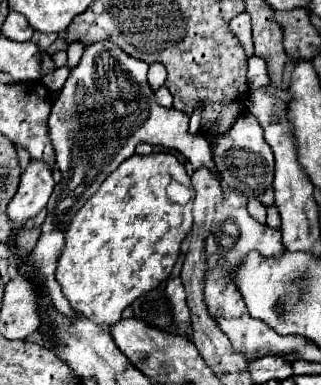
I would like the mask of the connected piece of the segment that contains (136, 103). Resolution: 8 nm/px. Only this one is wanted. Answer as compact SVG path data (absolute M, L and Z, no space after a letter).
M113 40L89 44L79 64L71 70L61 90L61 98L53 102L49 134L57 152L57 168L61 170L63 180L53 188L47 204L47 218L41 226L41 236L35 248L29 252L25 266L33 276L41 280L47 298L53 300L55 308L67 318L73 318L75 312L63 296L59 282L55 280L57 258L65 246L65 230L69 228L73 214L77 214L87 198L97 192L107 174L111 174L135 152L139 142L175 148L191 160L193 168L207 166L213 174L217 174L205 136L189 134L187 114L157 104L153 88L147 82L147 70L147 62L129 56Z

